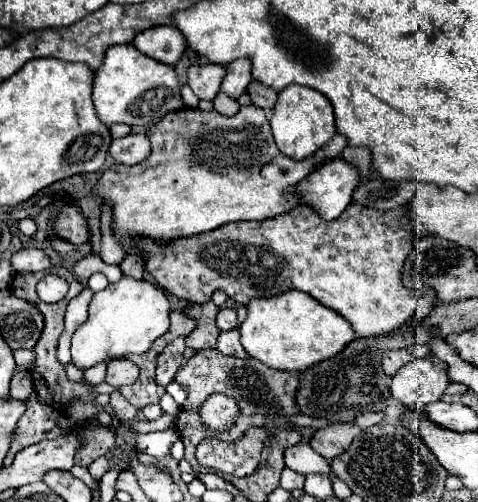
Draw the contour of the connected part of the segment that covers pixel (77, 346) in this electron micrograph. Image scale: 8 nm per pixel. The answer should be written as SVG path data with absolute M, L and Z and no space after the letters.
M122 275L120 281L94 293L88 321L72 337L72 363L88 369L102 359L122 359L126 353L144 353L170 327L170 301L156 283Z

